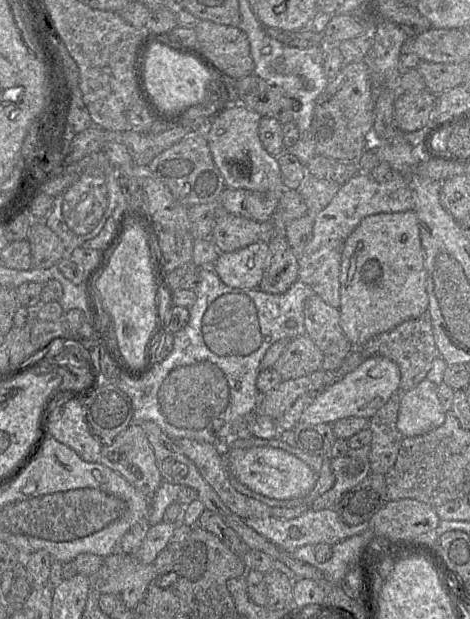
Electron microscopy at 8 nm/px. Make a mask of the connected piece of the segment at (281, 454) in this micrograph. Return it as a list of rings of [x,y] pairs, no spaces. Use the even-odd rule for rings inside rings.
[[[271,446],[229,448],[226,459],[231,474],[252,491],[271,499],[304,498],[315,487],[318,474],[308,464],[282,449]]]

